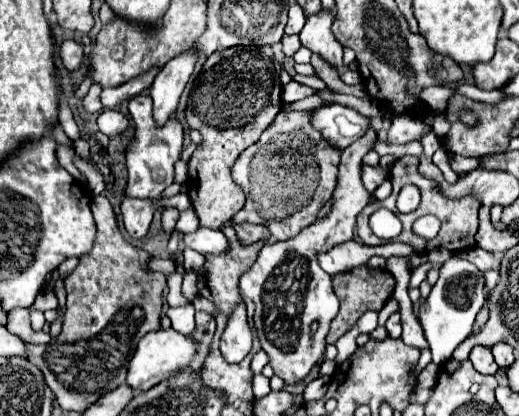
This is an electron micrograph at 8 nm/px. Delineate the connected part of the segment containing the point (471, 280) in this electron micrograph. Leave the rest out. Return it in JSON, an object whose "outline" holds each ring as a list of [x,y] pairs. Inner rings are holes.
{"outline":[[[450,258],[442,264],[440,268],[440,278],[438,282],[432,286],[430,296],[422,302],[420,306],[420,322],[428,340],[428,346],[432,350],[432,362],[436,366],[442,366],[444,362],[448,362],[452,358],[454,348],[464,342],[468,338],[468,334],[472,332],[476,314],[480,312],[480,308],[486,302],[484,296],[484,274],[468,260],[462,258]]]}

